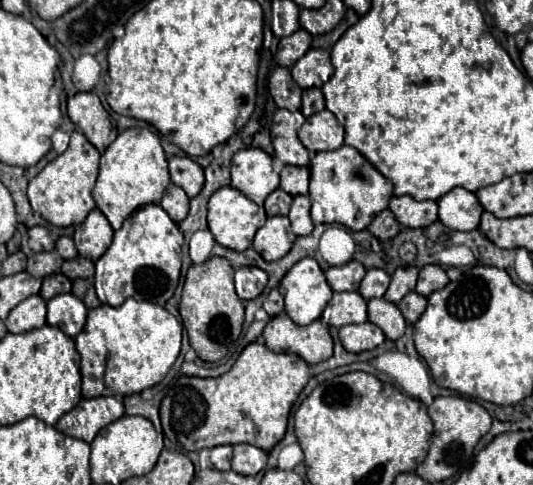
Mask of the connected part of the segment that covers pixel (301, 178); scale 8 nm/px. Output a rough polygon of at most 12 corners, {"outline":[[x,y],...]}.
{"outline":[[285,166],[281,190],[291,196],[307,194],[309,168]]}

